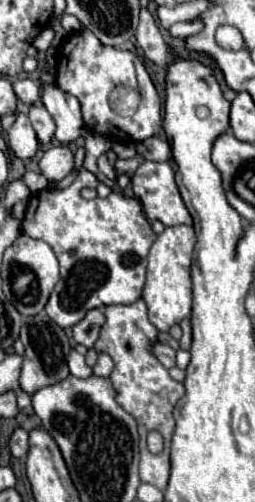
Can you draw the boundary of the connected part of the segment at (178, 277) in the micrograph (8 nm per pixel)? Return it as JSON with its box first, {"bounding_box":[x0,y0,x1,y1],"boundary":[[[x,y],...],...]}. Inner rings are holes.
{"bounding_box":[142,226,196,332],"boundary":[[[172,226],[166,228],[150,248],[142,300],[146,302],[148,318],[158,332],[168,332],[174,324],[180,324],[184,318],[190,316],[192,310],[190,264],[192,264],[194,244],[196,244],[196,236],[192,226]]]}

